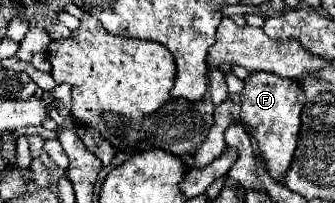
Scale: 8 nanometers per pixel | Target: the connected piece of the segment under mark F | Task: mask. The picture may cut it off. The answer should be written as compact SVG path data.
M253 72L245 80L245 88L241 92L241 124L249 126L253 138L257 140L257 146L261 148L261 158L265 158L265 168L275 182L281 182L285 178L285 170L289 170L293 162L303 100L305 92L291 78L281 78L269 72Z

